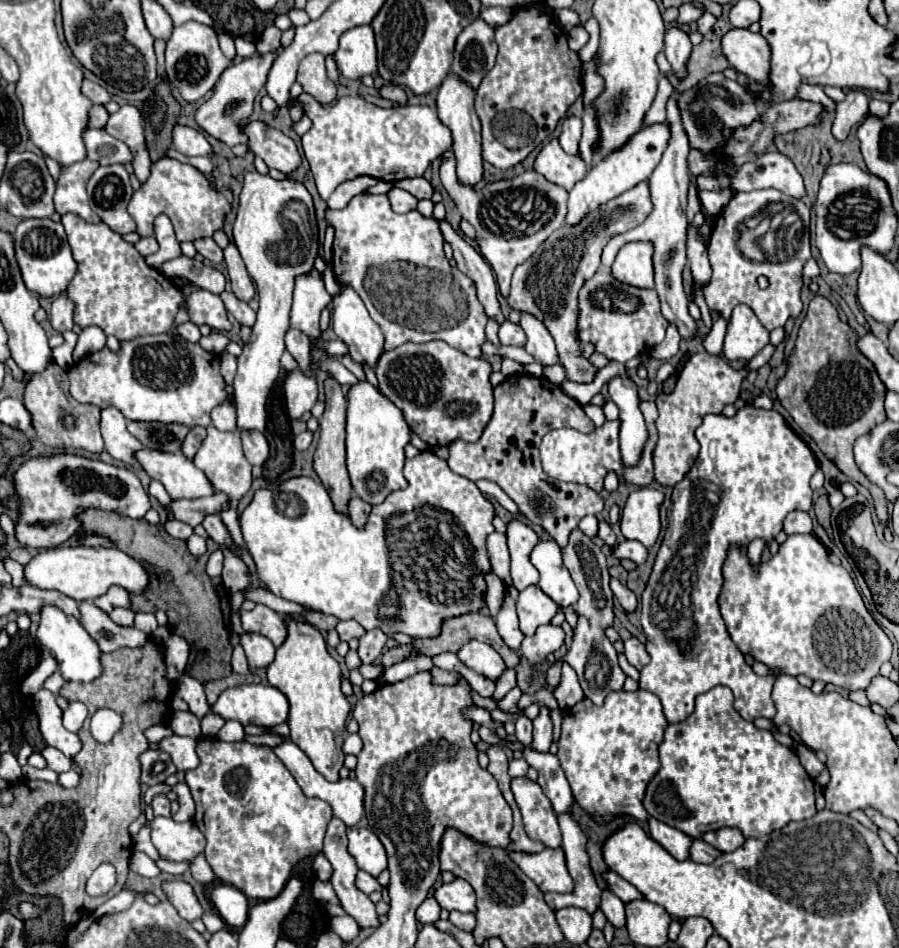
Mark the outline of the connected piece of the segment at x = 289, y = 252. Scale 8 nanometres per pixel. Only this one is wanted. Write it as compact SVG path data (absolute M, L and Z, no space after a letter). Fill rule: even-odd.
M257 170L247 172L243 190L239 194L239 210L237 210L237 220L233 224L233 240L241 252L241 258L259 294L259 310L257 310L253 334L251 334L249 346L245 346L241 356L237 358L237 374L233 382L235 406L237 406L237 430L263 432L267 394L279 376L279 370L281 370L279 360L285 350L283 338L291 326L289 314L291 314L291 304L293 304L293 286L295 286L293 280L295 276L305 274L309 272L309 268L313 268L313 260L319 250L311 194L301 182L293 178L275 180L267 174L259 174ZM287 200L299 200L309 208L309 226L311 226L309 242L303 238L299 240L297 236L291 238L287 234L283 226L283 218L281 218L281 208Z

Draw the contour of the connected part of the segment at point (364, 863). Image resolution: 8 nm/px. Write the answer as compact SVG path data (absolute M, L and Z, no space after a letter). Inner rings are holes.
M349 828L349 854L357 860L359 870L369 872L371 876L379 876L387 868L385 848L379 838L367 828Z

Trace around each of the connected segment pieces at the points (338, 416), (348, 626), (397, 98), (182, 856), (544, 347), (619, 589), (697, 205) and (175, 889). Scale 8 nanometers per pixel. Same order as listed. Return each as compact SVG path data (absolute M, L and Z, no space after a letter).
M329 378L325 382L325 412L319 420L319 444L315 450L315 472L321 478L327 494L331 496L331 502L335 506L337 512L347 514L347 504L351 500L351 480L349 480L349 472L345 466L345 410L347 410L347 400L341 392L341 386L337 380Z
M347 620L347 622L337 624L337 634L341 640L349 642L351 638L361 638L365 634L365 628L361 628L355 620Z
M395 84L381 86L379 94L381 94L383 98L387 98L387 100L395 102L395 104L405 104L405 102L407 102L407 94L405 94L405 90L403 90L401 86L395 86Z
M155 818L151 824L151 840L161 858L171 862L193 862L205 850L205 836L193 822L175 822L173 818Z
M521 312L519 326L527 334L525 350L529 354L533 354L539 364L545 366L545 364L557 364L559 362L559 356L557 356L557 350L553 344L553 336L549 334L545 324L537 316L533 316L529 312Z
M611 578L611 590L613 590L615 598L617 598L619 604L625 608L627 614L635 612L635 608L637 608L637 598L635 598L635 594L633 594L627 586L623 586L619 580Z
M691 182L689 186L689 206L687 206L687 220L691 222L693 220L693 214L701 210L701 202L699 202L699 196L697 196L697 188L695 188L695 182Z
M165 880L163 882L163 892L167 896L167 900L175 906L175 910L179 912L181 918L185 920L195 920L195 918L201 918L203 914L203 908L191 888L191 884L179 880L179 882L171 882L171 880Z

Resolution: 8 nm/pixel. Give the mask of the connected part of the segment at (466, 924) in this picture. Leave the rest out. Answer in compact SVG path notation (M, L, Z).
M449 912L449 920L457 928L467 930L467 932L471 932L475 928L475 916L473 914L467 914L467 912Z

